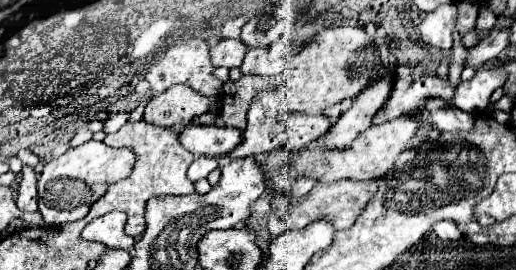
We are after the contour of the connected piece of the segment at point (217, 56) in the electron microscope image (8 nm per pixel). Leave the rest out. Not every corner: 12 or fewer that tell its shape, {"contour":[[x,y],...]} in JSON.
{"contour":[[225,38],[211,48],[215,66],[241,66],[247,46]]}

